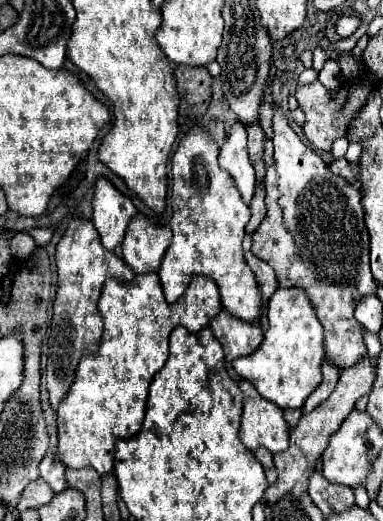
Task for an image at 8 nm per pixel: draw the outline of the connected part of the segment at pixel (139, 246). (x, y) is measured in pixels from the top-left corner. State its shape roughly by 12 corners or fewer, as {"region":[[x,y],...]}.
{"region":[[137,214],[123,242],[135,274],[157,272],[171,244],[171,228]]}

